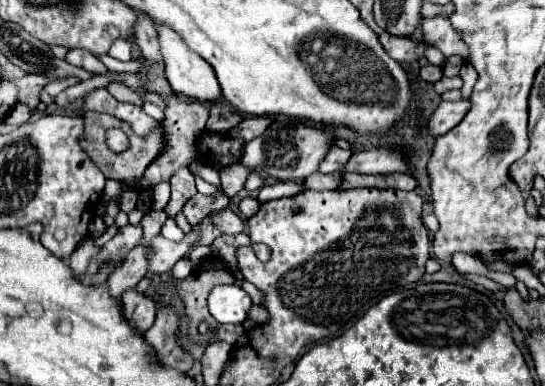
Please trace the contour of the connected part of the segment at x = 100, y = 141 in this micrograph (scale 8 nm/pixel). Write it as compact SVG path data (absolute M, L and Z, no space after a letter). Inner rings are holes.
M86 114L84 116L84 138L80 140L80 146L84 148L84 152L90 156L90 160L94 162L94 166L112 180L124 182L124 178L136 178L136 174L144 172L144 166L148 166L148 162L152 162L152 158L156 158L156 150L160 150L160 142L162 142L162 130L160 126L156 128L156 134L152 134L152 138L136 138L136 134L132 134L132 130L128 130L128 126L124 126L124 122L114 120L108 114ZM110 128L122 128L130 140L130 148L124 152L112 152L106 144L106 130Z

